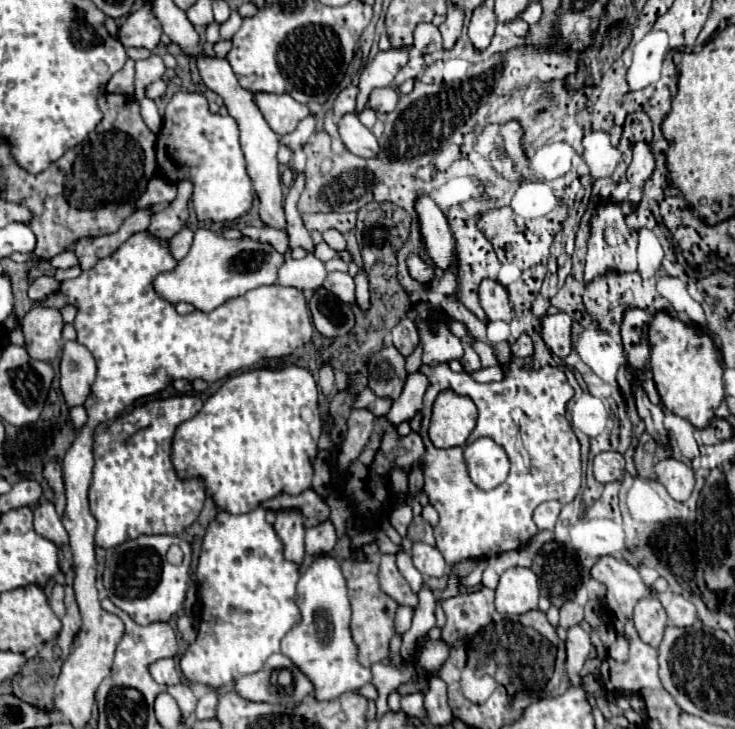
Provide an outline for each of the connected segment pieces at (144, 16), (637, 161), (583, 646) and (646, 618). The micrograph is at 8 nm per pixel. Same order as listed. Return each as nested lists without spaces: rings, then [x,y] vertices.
[[[145,4],[141,10],[131,12],[125,20],[125,24],[119,26],[117,38],[119,42],[127,46],[141,46],[147,50],[153,50],[159,44],[161,38],[161,24],[157,24],[157,18],[149,12],[149,6]]]
[[[645,142],[641,144],[635,144],[633,148],[633,160],[627,168],[627,180],[631,184],[631,190],[627,194],[627,198],[623,200],[623,204],[629,204],[629,206],[637,206],[643,198],[643,184],[645,180],[651,176],[651,172],[655,170],[655,160],[653,160],[653,154],[649,150],[649,146]]]
[[[581,626],[569,628],[569,634],[567,634],[567,674],[569,674],[573,686],[581,684],[579,670],[583,668],[589,652],[591,652],[589,634]]]
[[[643,598],[635,606],[633,622],[639,638],[645,644],[657,648],[667,626],[667,612],[657,598]]]

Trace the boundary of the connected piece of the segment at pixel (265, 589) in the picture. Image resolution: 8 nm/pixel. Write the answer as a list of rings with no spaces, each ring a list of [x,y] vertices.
[[[262,507],[239,516],[219,510],[215,520],[205,530],[195,572],[201,598],[201,604],[197,608],[197,638],[193,644],[187,646],[185,654],[179,660],[179,670],[189,682],[199,682],[211,688],[223,688],[245,674],[261,670],[265,660],[273,652],[279,652],[281,638],[301,620],[299,608],[295,604],[295,586],[301,576],[301,566],[285,560],[283,544],[273,526],[267,524],[266,513],[267,509]]]

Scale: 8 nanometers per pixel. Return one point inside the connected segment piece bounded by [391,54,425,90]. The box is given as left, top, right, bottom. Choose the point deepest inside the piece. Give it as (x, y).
(415, 66)

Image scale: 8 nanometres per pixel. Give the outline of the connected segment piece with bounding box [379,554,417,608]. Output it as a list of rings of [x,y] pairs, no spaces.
[[[383,554],[383,556],[381,556],[379,580],[381,580],[381,590],[383,590],[385,594],[393,596],[393,600],[397,600],[399,604],[413,606],[413,608],[417,606],[417,596],[411,592],[409,584],[407,584],[405,578],[399,574],[393,554]]]

